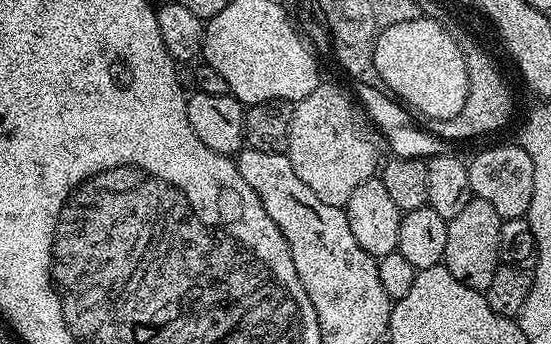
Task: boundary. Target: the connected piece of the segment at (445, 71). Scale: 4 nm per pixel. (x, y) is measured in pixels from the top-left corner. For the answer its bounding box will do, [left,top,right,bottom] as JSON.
[374,17,468,119]

